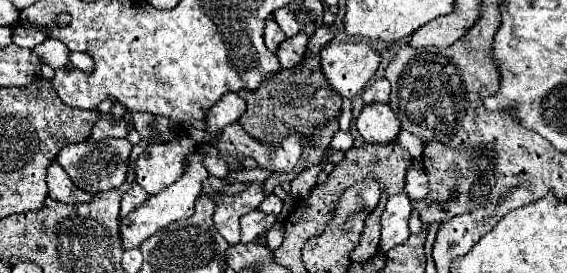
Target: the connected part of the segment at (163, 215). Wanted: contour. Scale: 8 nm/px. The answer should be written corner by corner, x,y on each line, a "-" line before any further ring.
194,151
194,153
186,155
184,173
182,173
182,177
178,177
178,181
174,181
174,185
170,185
170,189
164,189
162,193
156,193
154,197
148,197
148,201
142,207
138,207
136,211
132,211
130,215
126,215
126,217
120,219
120,237
122,237
124,249
138,247
144,239
148,239
156,231
164,229
166,225
170,225
174,221
188,219
190,215
194,215
196,197
200,195
202,183
208,179
208,175
210,173
202,165
202,151

